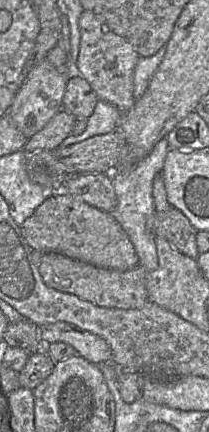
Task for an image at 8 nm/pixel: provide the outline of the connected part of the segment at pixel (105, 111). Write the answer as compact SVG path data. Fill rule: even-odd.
M99 100L92 115L87 120L85 130L80 135L70 135L65 138L60 147L68 147L90 137L108 134L117 130L121 123L122 115L116 106L109 102Z

